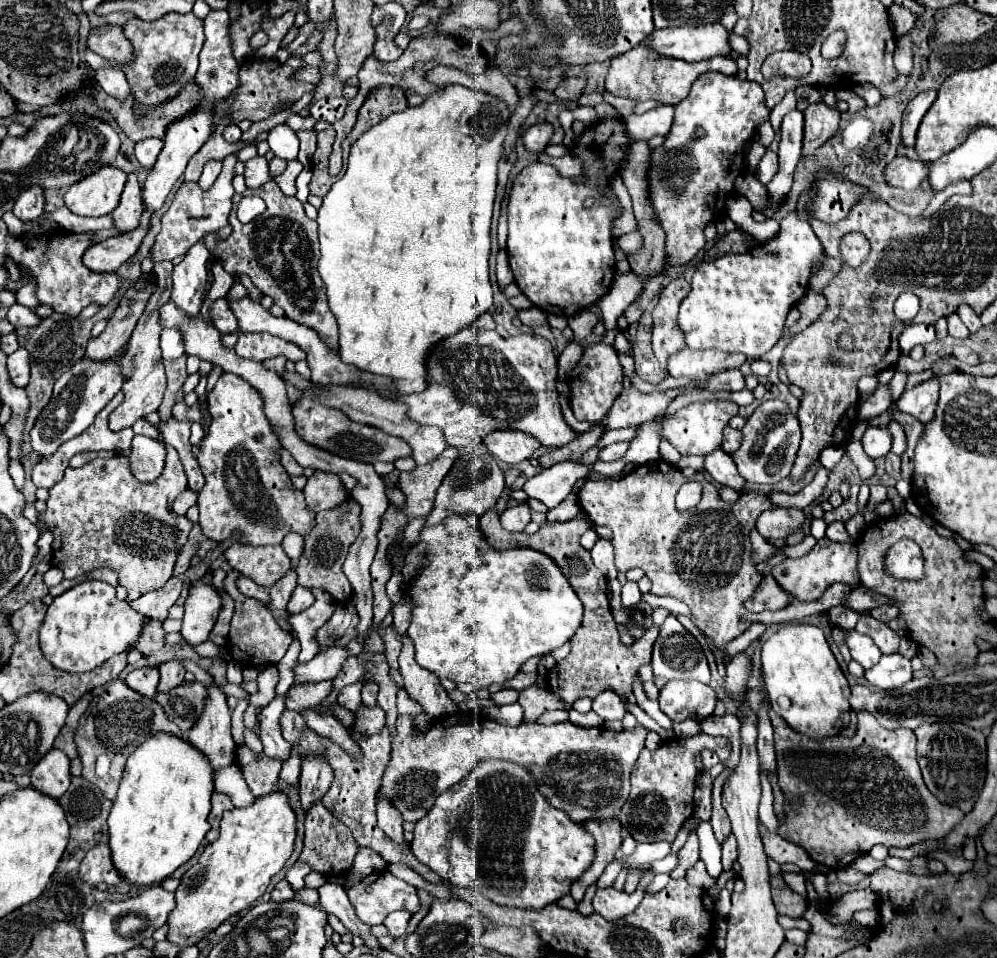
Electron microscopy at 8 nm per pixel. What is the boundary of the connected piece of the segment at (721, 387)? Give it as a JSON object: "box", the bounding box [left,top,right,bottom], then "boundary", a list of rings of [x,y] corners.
{"box":[705,369,745,391],"boundary":[[[739,369],[717,373],[717,375],[713,375],[713,379],[709,379],[705,389],[711,389],[711,391],[743,391],[745,389],[745,375]]]}

